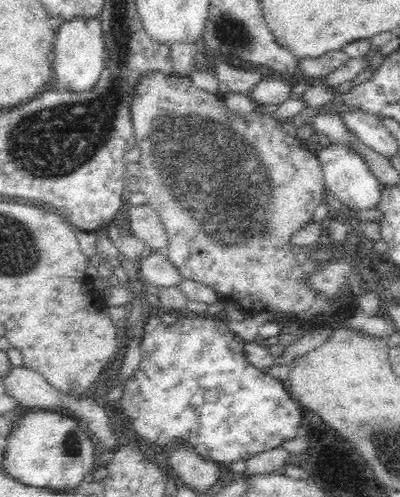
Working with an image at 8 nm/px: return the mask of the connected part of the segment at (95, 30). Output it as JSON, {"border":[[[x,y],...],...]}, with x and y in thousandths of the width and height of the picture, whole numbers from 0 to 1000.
{"border":[[[183,38],[158,44],[135,80],[138,123],[133,127],[140,173],[180,187],[215,187],[248,165],[263,133],[263,78],[255,46],[238,38]]]}

